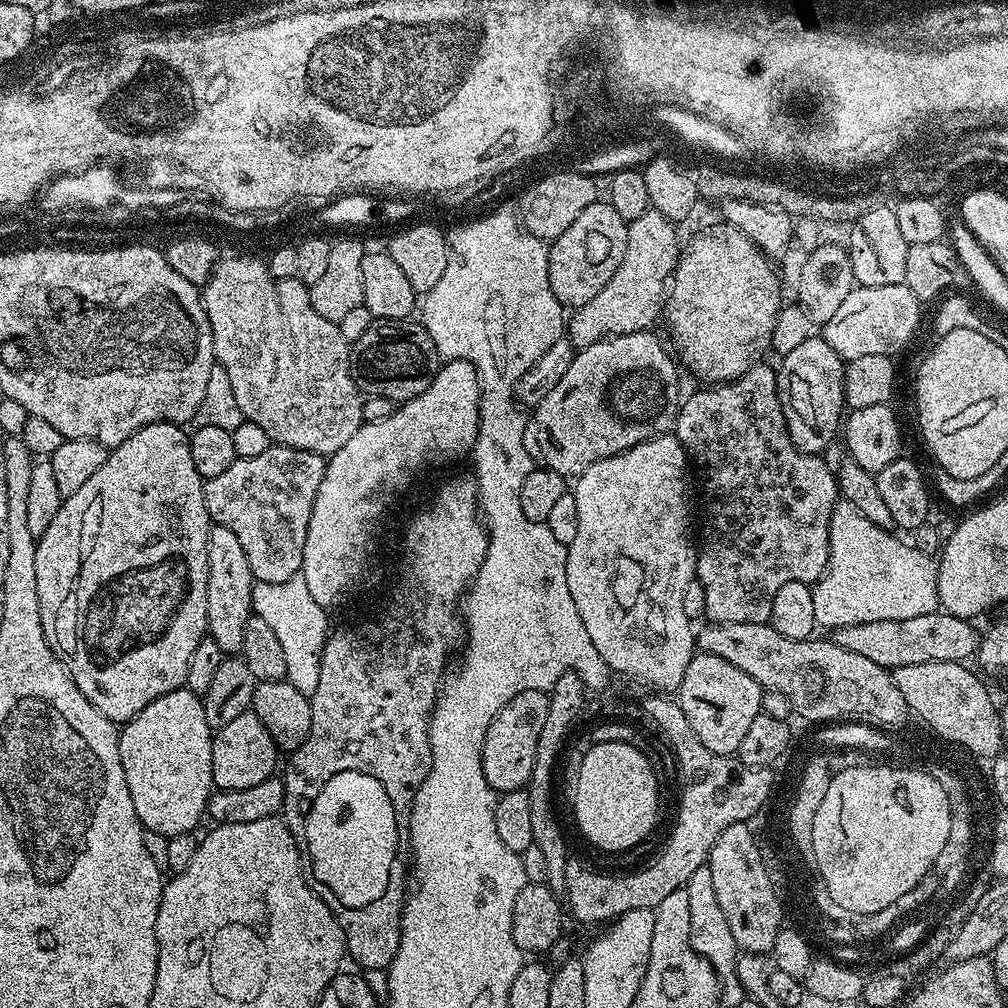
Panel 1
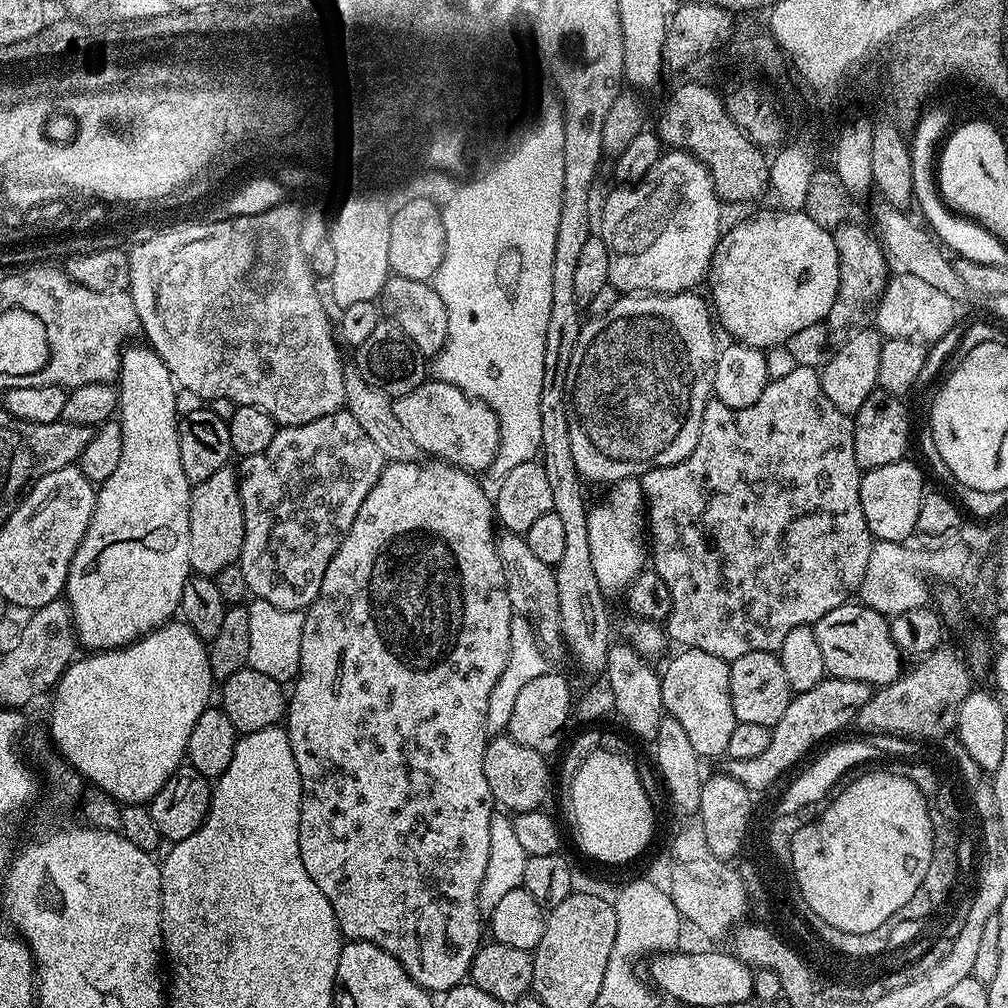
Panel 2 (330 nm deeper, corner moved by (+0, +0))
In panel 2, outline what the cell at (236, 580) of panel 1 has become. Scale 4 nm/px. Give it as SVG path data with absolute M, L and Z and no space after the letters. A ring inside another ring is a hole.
M226 466L195 485L190 502L190 562L198 576L215 578L226 566L237 563L244 541L244 511L235 467Z

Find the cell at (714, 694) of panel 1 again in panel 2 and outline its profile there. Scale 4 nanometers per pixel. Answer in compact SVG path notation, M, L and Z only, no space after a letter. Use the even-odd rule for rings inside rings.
M684 648L677 652L680 653L669 662L668 669L663 669L660 677L663 711L682 722L700 757L723 757L730 746L730 734L734 734L734 726L738 723L730 700L729 661L697 648Z

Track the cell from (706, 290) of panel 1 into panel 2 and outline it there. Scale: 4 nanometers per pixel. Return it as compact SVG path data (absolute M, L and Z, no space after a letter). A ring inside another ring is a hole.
M803 210L799 212L775 211L756 212L753 216L748 216L745 220L738 221L729 232L727 229L716 244L716 249L712 254L712 263L706 277L706 284L712 287L710 304L714 309L714 316L718 321L719 327L721 329L724 327L732 335L731 339L733 341L748 344L751 348L759 348L761 350L787 345L788 339L794 334L798 334L798 330L821 323L834 306L836 295L838 294L838 282L840 281L840 259L838 258L838 250L831 231L818 226L818 222L814 222L814 218L810 218L808 213Z

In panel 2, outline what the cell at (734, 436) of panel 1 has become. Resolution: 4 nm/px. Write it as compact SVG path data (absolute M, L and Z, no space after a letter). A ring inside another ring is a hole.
M798 364L792 373L786 374L786 378L769 380L766 390L762 390L762 398L758 398L758 402L754 402L754 406L731 408L723 404L721 400L715 398L709 399L706 410L702 414L702 430L698 434L698 446L694 446L692 453L682 462L678 462L674 466L655 468L639 477L646 501L646 532L650 537L650 564L662 578L662 582L666 582L666 586L670 590L670 598L672 599L672 609L668 611L668 619L666 621L666 636L671 643L673 640L674 643L680 644L676 646L706 650L706 654L714 654L718 658L729 662L742 658L742 654L750 654L751 652L779 653L782 642L786 639L786 634L790 634L790 630L794 630L803 624L814 626L826 614L830 614L830 610L847 604L853 599L854 593L859 589L862 581L864 581L866 566L870 562L874 537L872 531L866 526L866 518L862 514L862 498L860 497L860 477L862 470L854 458L854 426L852 425L852 421L853 417L849 413L838 410L838 406L834 406L834 402L830 402L830 398L826 398L826 390L822 390L819 371L810 366Z

